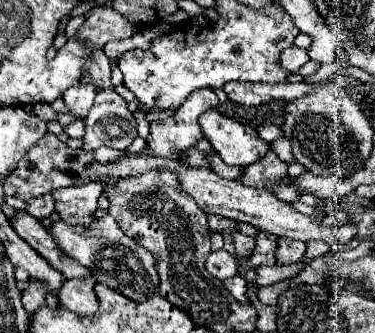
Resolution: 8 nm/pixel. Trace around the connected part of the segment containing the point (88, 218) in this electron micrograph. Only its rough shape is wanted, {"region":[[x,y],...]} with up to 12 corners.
{"region":[[102,182],[54,190],[56,212],[66,224],[94,222]]}

